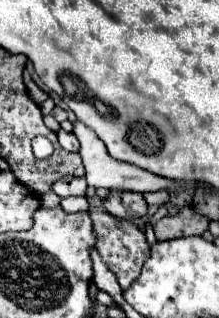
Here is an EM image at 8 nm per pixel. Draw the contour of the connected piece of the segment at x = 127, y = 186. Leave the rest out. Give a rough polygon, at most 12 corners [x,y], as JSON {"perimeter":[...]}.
{"perimeter":[[74,123],[90,187],[178,189],[184,183],[108,155],[92,129]]}

